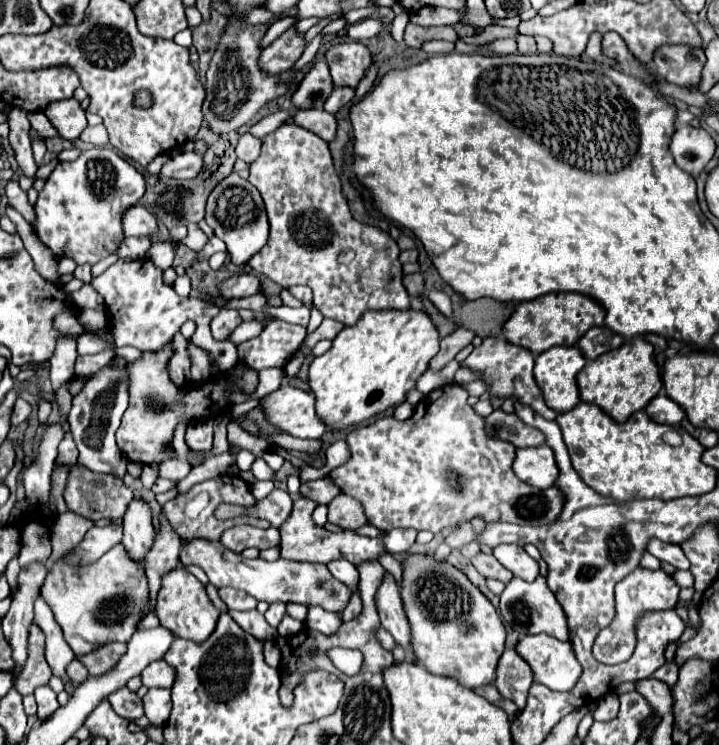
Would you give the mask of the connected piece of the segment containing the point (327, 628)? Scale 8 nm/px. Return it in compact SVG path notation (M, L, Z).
M311 607L309 613L307 613L307 619L305 619L305 625L307 629L313 629L313 631L321 631L325 635L331 635L339 629L339 615L337 613L329 613L329 611L323 611L323 607Z

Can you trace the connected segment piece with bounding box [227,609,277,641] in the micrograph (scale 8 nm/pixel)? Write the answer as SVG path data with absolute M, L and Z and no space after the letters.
M227 611L235 623L239 623L239 627L243 627L247 633L251 633L253 637L257 637L259 641L265 639L275 639L277 631L273 627L267 625L267 621L263 619L263 615L259 611L247 611L247 613L239 613L239 611Z

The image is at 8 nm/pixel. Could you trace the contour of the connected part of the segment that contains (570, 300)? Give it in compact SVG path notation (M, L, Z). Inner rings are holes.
M547 293L533 301L521 303L503 325L507 341L529 349L533 355L555 345L575 345L591 327L603 327L605 309L591 297L581 293Z

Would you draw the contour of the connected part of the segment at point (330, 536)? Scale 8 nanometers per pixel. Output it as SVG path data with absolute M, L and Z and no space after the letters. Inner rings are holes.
M297 499L295 501L295 511L291 513L291 519L287 519L287 523L283 523L279 527L281 533L281 543L279 543L279 555L281 559L287 561L319 561L319 563L329 563L333 559L347 559L351 563L361 563L361 561L373 561L377 559L385 547L381 537L377 539L369 539L363 537L355 531L339 531L339 533L331 533L319 525L313 523L311 513L317 507L317 503L311 503L311 499Z

